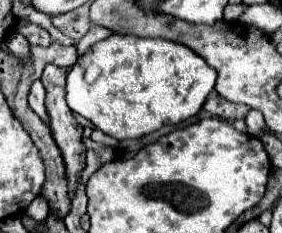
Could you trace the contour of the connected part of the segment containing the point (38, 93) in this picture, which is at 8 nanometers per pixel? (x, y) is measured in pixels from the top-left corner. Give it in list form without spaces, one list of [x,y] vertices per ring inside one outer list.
[[[36,80],[32,84],[32,90],[30,90],[30,108],[44,120],[44,124],[50,126],[50,120],[48,120],[48,112],[46,112],[46,106],[44,106],[44,98],[46,98],[46,92],[44,92],[44,86],[40,80]]]

